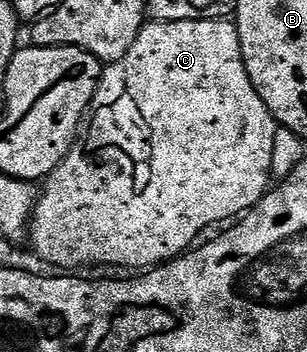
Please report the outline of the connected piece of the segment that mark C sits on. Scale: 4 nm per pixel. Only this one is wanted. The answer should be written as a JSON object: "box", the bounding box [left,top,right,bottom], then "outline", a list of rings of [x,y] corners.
{"box":[26,18,277,269],"outline":[[[231,18],[173,23],[145,22],[144,28],[138,33],[138,41],[130,45],[130,53],[126,53],[126,57],[122,57],[117,63],[109,63],[103,68],[96,92],[88,106],[88,113],[84,116],[83,126],[76,136],[70,153],[66,153],[58,169],[54,169],[51,175],[43,180],[42,190],[36,200],[36,207],[32,210],[26,232],[27,242],[32,242],[33,253],[42,262],[53,263],[56,267],[151,269],[160,266],[161,263],[169,263],[170,260],[185,254],[207,227],[212,227],[215,223],[227,224],[229,221],[239,220],[244,212],[258,203],[263,195],[268,194],[270,190],[268,179],[273,178],[270,160],[274,153],[274,133],[277,126],[276,118],[272,116],[270,109],[266,109],[262,97],[258,97],[246,73],[242,45],[235,22]]]}

